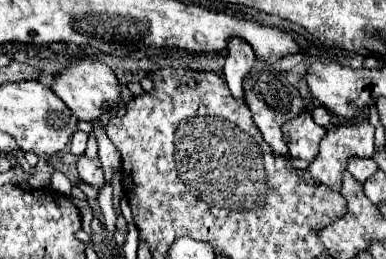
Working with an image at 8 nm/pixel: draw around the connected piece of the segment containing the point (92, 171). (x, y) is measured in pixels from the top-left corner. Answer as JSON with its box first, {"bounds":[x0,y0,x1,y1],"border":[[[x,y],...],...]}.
{"bounds":[76,156,106,192],"border":[[[80,156],[80,160],[78,160],[76,166],[78,166],[80,178],[82,178],[86,184],[94,186],[98,192],[106,186],[106,178],[104,178],[104,170],[102,170],[100,162],[90,160],[90,158],[86,158],[86,156]]]}

